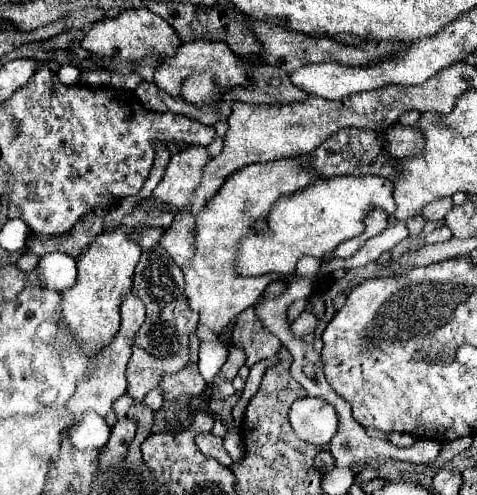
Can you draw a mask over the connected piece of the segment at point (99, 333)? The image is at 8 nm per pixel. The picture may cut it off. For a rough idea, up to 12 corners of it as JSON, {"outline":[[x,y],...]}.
{"outline":[[103,232],[61,292],[59,320],[87,356],[121,326],[141,248]]}

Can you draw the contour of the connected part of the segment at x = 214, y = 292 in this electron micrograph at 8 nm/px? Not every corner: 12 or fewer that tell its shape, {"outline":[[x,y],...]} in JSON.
{"outline":[[301,158],[231,174],[197,214],[185,298],[219,334],[277,274],[235,276],[239,240],[311,184]]}

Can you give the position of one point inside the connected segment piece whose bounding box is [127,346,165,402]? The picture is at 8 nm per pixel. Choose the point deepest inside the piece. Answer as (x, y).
(146, 376)

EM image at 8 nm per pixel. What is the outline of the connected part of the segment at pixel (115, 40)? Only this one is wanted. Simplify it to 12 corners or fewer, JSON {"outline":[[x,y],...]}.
{"outline":[[147,8],[95,22],[81,42],[103,58],[173,56],[181,40]]}

